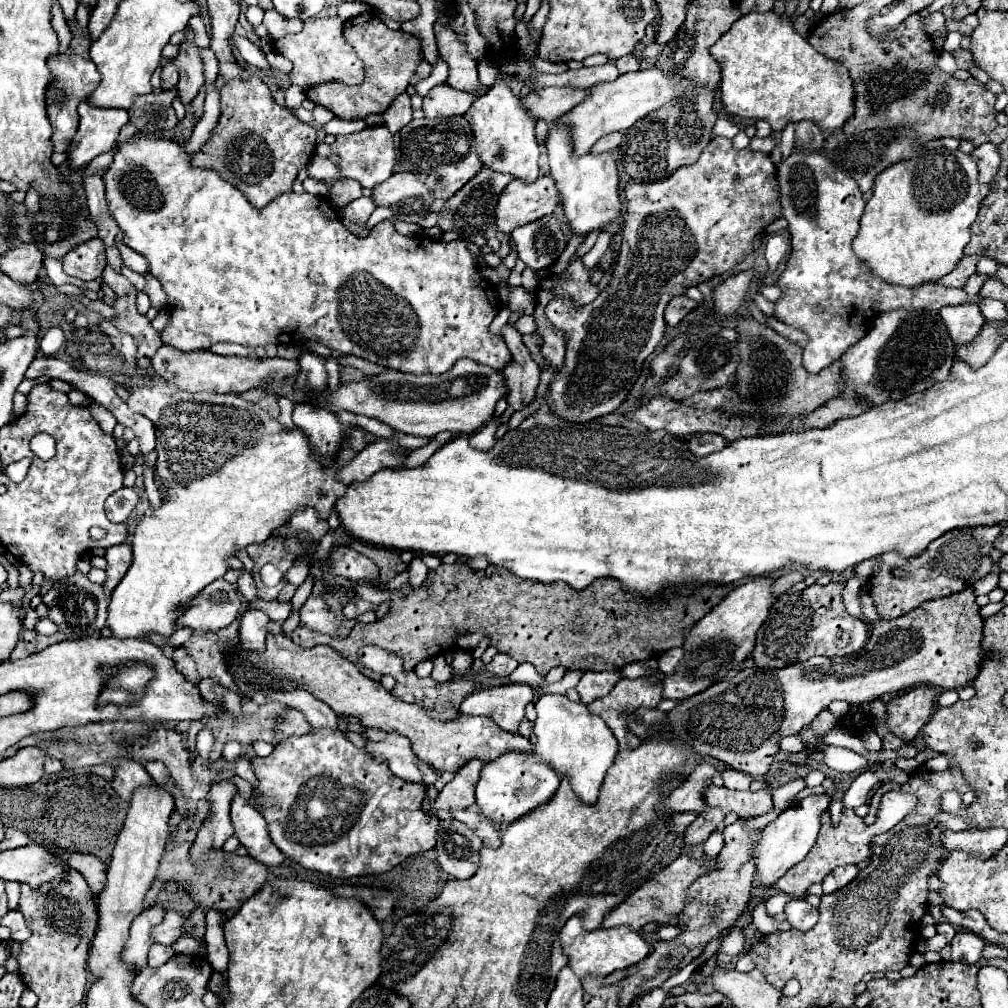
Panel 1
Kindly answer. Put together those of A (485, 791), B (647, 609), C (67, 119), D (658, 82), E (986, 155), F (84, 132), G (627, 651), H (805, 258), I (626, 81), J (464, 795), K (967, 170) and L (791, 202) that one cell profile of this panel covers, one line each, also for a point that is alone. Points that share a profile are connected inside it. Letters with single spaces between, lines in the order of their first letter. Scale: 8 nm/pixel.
A
B G
C
D I
E
F
H L
J
K

